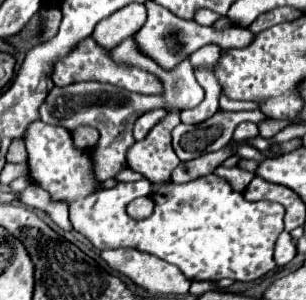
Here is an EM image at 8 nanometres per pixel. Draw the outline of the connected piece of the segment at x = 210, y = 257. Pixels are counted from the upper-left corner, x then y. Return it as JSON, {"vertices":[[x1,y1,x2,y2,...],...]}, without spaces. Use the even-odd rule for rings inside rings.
{"vertices":[[35,121,27,129,25,145,31,179,49,191,51,197,61,197,69,203,73,229,87,237,99,251,119,247,137,249,177,265,191,281,219,281,225,277,255,281,275,269,273,247,283,231,285,213,279,203,251,203,215,173,185,184,155,185,143,178,97,191,99,183,91,173,91,151,75,149,67,129],[155,194,158,201,154,201,152,218,137,221,127,215,125,207,135,197]]}

